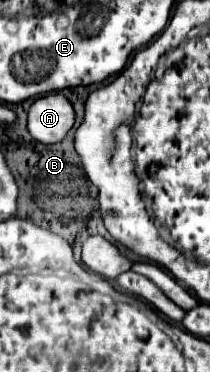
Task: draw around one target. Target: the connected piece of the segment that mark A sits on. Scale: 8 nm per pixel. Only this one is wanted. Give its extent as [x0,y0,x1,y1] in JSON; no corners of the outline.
[27,93,75,143]

